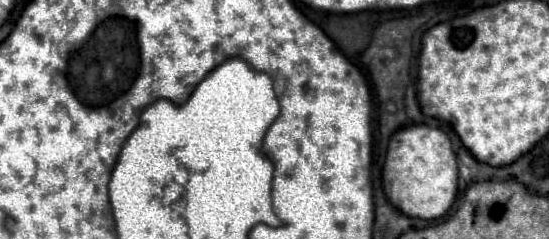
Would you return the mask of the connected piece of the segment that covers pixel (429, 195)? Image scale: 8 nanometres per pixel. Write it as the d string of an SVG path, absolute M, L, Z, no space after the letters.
M426 124L404 126L392 134L384 162L384 194L406 216L434 220L444 216L458 190L458 166L450 138L440 128Z

